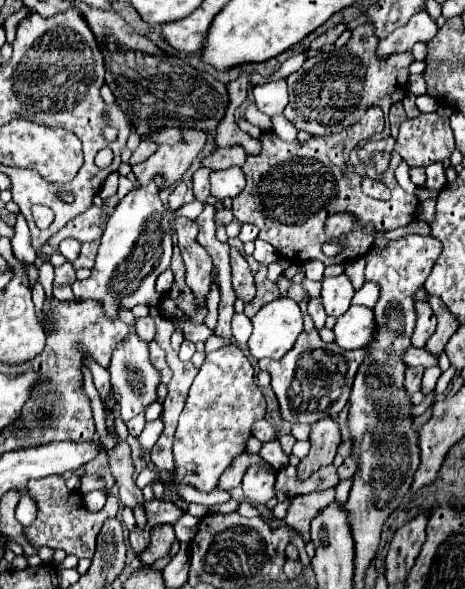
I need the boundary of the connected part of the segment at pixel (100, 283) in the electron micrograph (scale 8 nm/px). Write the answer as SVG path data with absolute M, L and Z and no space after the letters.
M151 180L147 186L139 186L131 190L111 214L95 266L87 280L73 282L73 294L77 300L97 298L105 306L105 314L109 318L117 316L117 306L133 308L135 304L159 306L159 294L155 292L157 276L169 268L171 262L171 228L169 228L169 212L159 200L159 188Z

